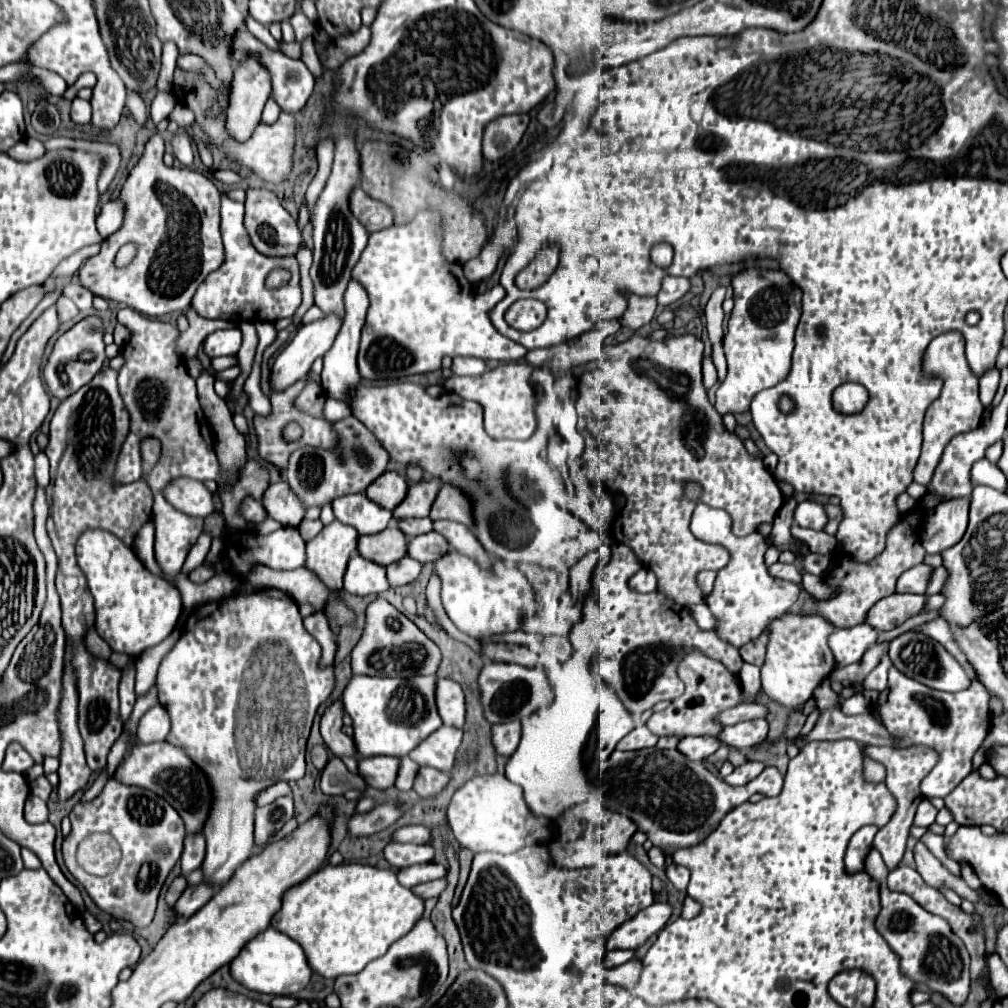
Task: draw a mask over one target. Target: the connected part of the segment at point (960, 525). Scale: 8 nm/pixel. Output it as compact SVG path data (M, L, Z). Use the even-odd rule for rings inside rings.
M958 498L926 510L920 540L928 554L940 554L958 544L968 526L968 506L970 498Z

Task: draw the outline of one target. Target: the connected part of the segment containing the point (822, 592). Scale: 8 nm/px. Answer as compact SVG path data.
M808 572L802 574L802 586L804 586L804 590L806 590L808 594L812 594L812 596L818 598L818 600L826 600L826 598L832 598L832 596L836 594L834 590L830 590L830 588L824 584L822 578L812 576L812 574L808 574Z

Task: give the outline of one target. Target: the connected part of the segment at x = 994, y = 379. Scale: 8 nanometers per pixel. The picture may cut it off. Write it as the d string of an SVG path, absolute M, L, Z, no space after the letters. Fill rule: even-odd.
M992 368L990 372L986 372L980 378L980 402L984 404L984 408L988 408L992 404L992 398L998 388L998 380L1000 380L1000 372L996 368Z

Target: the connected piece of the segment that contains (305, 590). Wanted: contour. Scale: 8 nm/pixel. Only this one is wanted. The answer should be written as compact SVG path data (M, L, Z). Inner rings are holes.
M260 566L254 568L254 574L250 574L248 582L254 584L256 588L276 588L280 592L286 592L298 604L314 606L316 612L324 610L326 600L330 596L326 584L322 584L322 580L316 574L308 572L308 568L280 572L280 570L270 570Z

